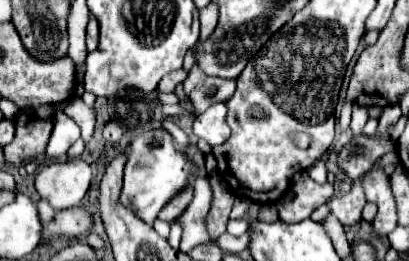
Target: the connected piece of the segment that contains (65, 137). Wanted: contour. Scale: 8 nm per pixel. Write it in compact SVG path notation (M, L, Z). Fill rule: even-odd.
M60 112L54 118L54 130L52 130L52 136L50 136L50 142L48 142L48 148L46 148L46 156L50 160L58 160L60 156L66 156L68 148L78 138L80 138L78 124L72 118L68 118L64 112Z

